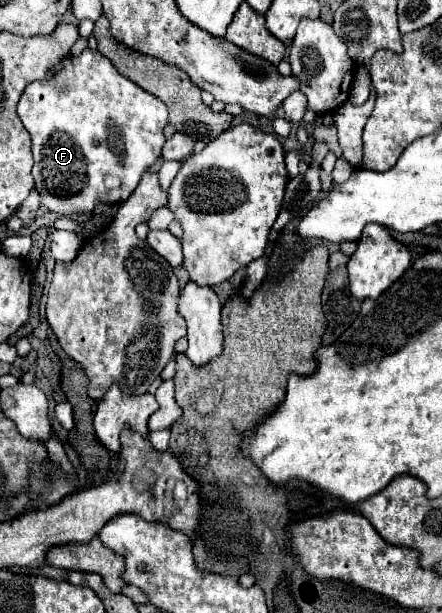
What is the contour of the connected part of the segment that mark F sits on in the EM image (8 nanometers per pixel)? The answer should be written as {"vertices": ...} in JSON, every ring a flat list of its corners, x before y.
{"vertices":[[83,50,79,56,69,56,63,58,43,80,37,80,33,84,29,84,25,88,25,92,21,94,21,100,17,104,17,114,23,122,23,126,27,128,27,132,31,134,33,140,33,178,35,178,35,190,41,196,41,202,45,204,47,210,61,214,61,216,71,216,71,214,91,214,93,208,97,206,97,200,111,200,111,202,121,202,125,198,131,196,131,192,137,188,141,176,155,164,155,160,161,156,161,148,163,148,163,128,167,124,167,106,155,98,153,94,145,92,141,86,137,86,135,82,131,82,129,78,125,78,123,74,117,72,117,68,111,64,109,58,103,58,101,52,97,50]]}

